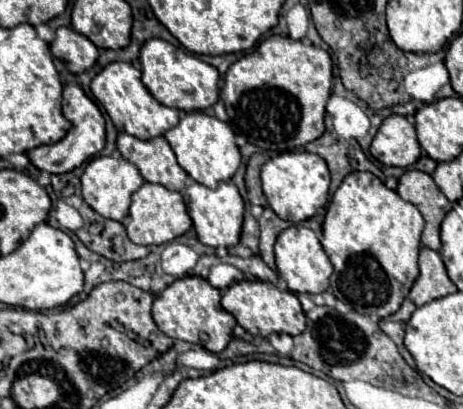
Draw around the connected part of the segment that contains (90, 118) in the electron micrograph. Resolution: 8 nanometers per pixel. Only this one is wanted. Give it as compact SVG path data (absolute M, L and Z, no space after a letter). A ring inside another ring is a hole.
M66 83L64 85L64 97L62 97L62 113L72 123L72 129L68 135L52 145L40 145L28 153L30 163L36 165L42 171L48 173L68 173L74 167L80 167L86 159L102 151L106 145L106 121L98 105L84 93L84 89L78 83Z

